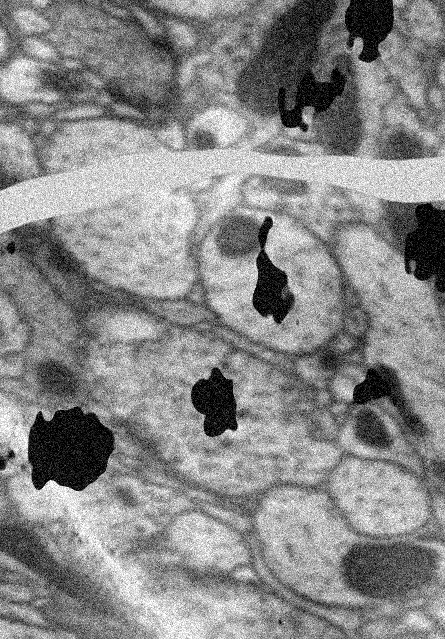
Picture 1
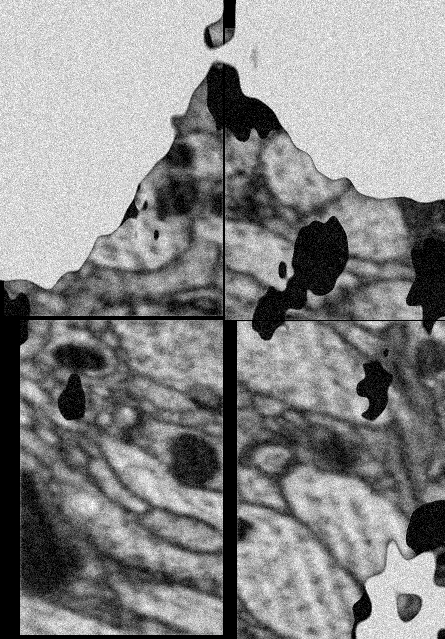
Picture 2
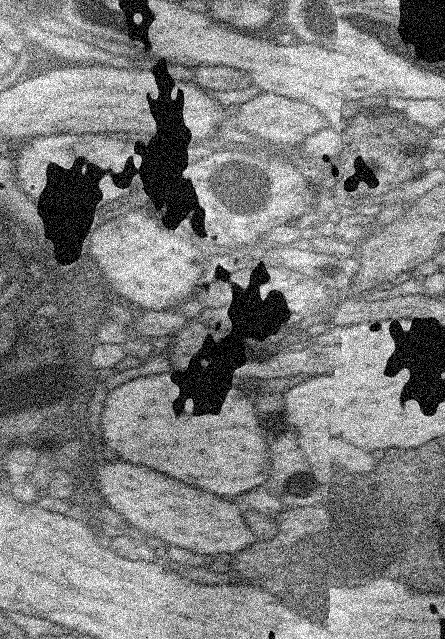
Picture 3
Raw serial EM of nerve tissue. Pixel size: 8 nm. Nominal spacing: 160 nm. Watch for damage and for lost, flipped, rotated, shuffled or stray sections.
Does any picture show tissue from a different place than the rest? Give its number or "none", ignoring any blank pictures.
none

